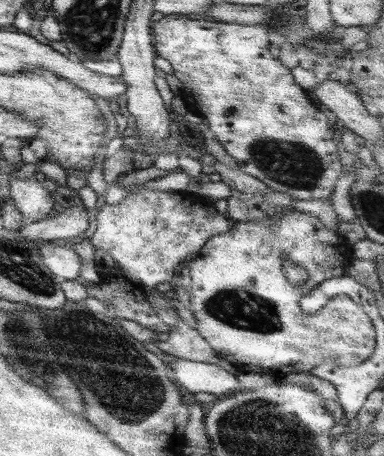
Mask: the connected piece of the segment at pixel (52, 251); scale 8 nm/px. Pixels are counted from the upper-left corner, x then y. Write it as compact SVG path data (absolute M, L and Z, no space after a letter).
M41 243L38 247L42 262L57 277L64 280L75 280L80 276L83 264L71 245L58 246L52 243Z

